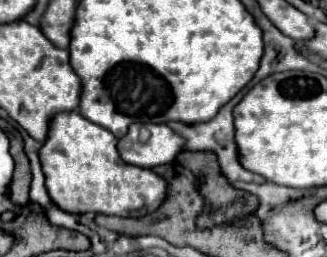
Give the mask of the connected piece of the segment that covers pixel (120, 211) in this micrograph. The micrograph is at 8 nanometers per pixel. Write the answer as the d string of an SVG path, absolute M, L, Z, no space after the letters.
M76 111L56 115L50 121L50 135L40 149L46 175L46 189L52 201L68 213L100 213L138 217L154 213L168 199L168 183L152 169L128 165L116 151L118 139L104 127L84 119Z

